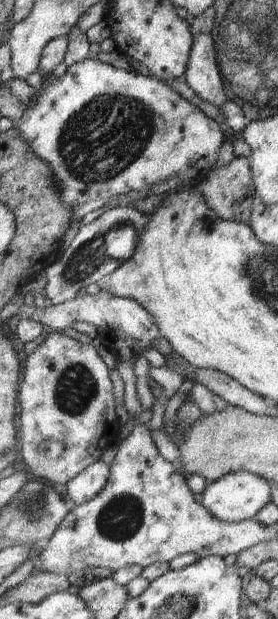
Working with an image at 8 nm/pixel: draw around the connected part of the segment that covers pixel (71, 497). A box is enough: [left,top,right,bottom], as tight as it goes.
[65,460,108,505]

